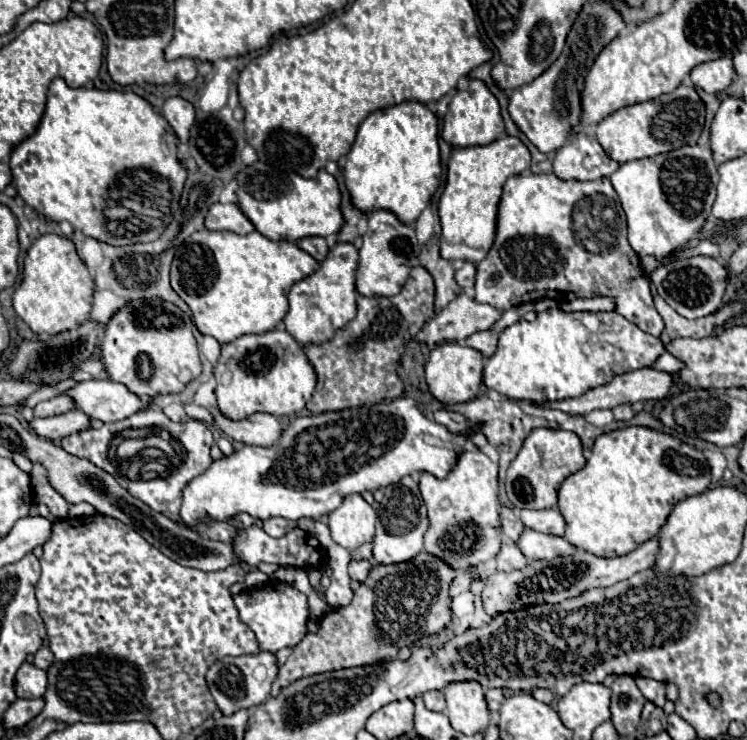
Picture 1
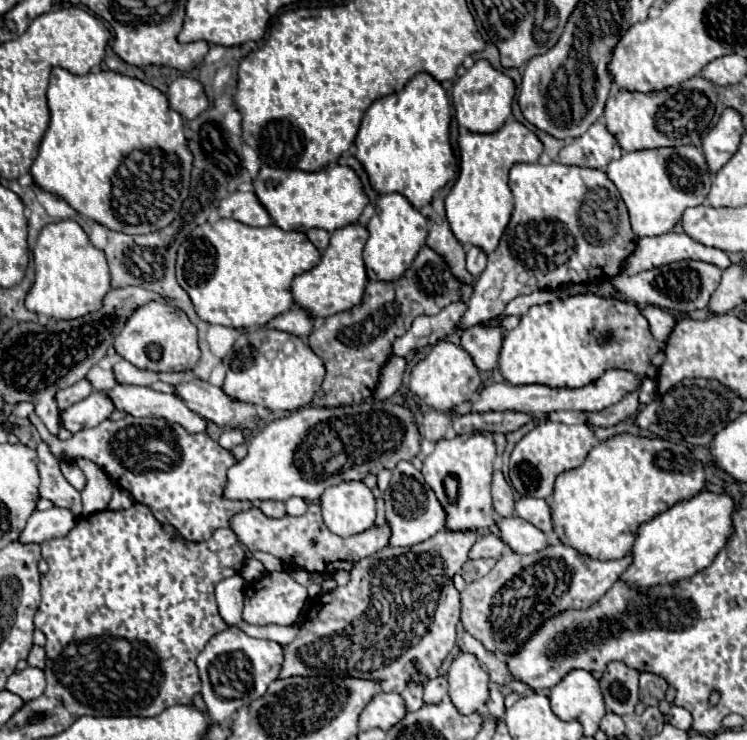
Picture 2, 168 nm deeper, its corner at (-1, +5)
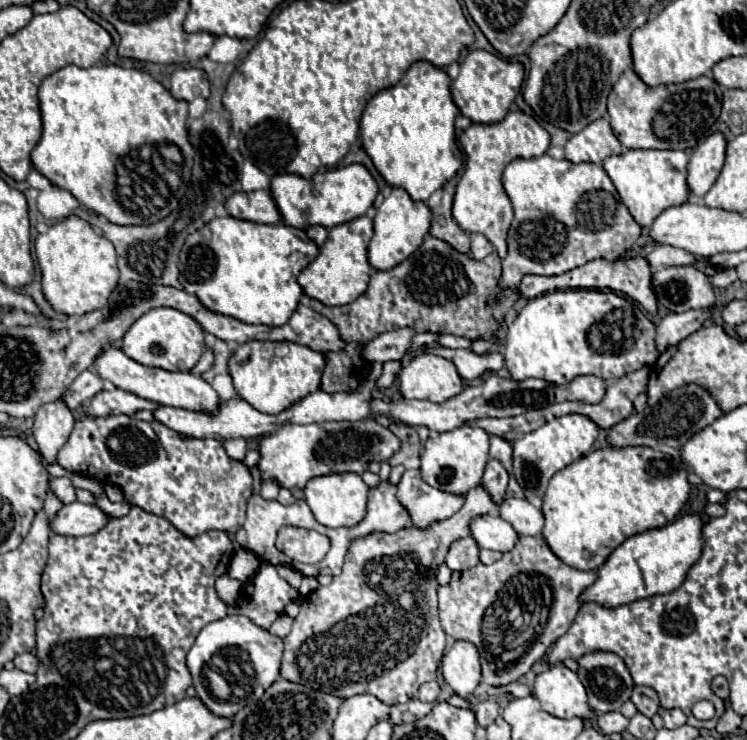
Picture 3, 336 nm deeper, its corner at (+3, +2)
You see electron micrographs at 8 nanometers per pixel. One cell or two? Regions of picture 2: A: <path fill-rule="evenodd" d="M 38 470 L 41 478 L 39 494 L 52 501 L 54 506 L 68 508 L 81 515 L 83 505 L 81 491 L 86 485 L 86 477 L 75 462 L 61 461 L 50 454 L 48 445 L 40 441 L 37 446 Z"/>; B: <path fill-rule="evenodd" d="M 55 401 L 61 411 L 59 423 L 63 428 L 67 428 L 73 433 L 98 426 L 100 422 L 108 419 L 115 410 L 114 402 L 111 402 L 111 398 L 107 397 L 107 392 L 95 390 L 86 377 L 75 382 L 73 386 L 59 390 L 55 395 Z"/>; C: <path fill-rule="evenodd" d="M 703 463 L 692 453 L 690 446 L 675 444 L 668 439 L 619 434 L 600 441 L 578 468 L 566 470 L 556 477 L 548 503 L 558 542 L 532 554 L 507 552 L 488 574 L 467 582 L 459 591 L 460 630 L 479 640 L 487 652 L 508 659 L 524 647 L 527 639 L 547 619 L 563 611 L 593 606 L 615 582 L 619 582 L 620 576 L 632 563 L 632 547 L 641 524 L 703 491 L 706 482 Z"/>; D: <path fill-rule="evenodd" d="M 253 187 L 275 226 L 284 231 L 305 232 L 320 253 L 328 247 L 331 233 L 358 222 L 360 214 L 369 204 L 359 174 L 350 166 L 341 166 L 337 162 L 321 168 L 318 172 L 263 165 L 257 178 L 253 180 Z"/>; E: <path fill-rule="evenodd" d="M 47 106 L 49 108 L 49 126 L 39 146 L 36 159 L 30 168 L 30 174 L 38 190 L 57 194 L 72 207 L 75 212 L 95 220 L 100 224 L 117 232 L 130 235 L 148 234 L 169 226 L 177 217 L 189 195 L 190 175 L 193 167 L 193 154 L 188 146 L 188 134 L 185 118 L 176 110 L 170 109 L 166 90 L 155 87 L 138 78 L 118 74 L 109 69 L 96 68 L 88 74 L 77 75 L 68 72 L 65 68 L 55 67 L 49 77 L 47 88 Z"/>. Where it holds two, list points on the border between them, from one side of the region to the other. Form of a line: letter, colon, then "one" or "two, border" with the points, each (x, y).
A: two, border (61, 461), (59, 463), (61, 473), (80, 491)
B: two, border (94, 390), (77, 401), (61, 411)
C: two, border (558, 541), (594, 559), (606, 560), (630, 555)
D: two, border (305, 232), (312, 227), (320, 227), (331, 232)
E: one

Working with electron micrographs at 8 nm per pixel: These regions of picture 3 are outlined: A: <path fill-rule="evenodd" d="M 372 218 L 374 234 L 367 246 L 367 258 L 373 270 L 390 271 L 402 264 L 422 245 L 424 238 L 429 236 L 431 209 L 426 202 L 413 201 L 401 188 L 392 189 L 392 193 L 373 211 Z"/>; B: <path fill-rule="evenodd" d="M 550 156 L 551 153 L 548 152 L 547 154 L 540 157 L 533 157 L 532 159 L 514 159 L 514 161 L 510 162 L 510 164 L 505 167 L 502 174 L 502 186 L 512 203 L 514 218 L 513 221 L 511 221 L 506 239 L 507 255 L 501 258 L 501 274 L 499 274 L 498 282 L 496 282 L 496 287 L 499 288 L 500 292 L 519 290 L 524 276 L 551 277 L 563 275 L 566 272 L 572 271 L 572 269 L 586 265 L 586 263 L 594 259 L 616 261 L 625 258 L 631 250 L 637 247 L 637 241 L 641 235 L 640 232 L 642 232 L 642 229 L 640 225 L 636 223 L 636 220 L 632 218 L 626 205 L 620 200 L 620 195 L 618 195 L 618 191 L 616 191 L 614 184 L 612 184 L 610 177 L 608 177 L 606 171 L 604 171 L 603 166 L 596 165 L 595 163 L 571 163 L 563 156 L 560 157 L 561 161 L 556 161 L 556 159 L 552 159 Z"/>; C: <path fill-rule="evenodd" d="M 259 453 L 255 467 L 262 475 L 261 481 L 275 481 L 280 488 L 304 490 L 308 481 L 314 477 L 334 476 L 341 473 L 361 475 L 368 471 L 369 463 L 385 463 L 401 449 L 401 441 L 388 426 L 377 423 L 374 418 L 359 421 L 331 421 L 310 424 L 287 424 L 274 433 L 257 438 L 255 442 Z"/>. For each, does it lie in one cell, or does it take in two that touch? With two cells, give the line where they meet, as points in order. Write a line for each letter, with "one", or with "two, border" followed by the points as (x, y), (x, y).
A: one
B: one
C: one

